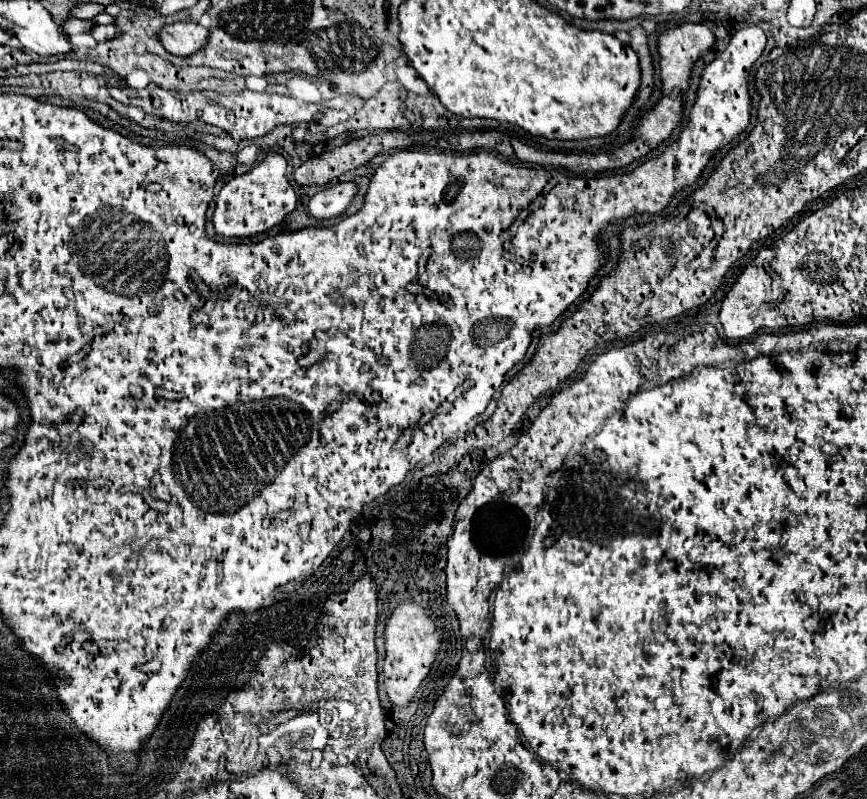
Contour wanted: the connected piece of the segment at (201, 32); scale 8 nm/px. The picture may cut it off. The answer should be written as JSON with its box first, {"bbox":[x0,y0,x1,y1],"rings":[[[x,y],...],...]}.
{"bbox":[159,21,209,57],"rings":[[[191,21],[173,23],[159,31],[159,41],[163,43],[163,47],[169,53],[181,55],[181,57],[199,53],[199,49],[207,45],[207,37],[209,37],[209,29],[205,29],[199,23],[191,23]]]}

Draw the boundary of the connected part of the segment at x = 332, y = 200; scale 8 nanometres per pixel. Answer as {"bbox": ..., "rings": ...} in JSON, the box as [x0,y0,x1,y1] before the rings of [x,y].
{"bbox":[307,181,359,221],"rings":[[[343,181],[319,191],[309,201],[309,207],[307,207],[309,217],[313,217],[315,221],[327,221],[337,215],[343,215],[351,207],[357,189],[359,189],[357,183]]]}

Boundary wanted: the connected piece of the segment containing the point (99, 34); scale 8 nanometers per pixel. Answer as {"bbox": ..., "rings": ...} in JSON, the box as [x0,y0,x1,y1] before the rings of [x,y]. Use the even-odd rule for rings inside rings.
{"bbox":[91,25,121,41],"rings":[[[95,25],[91,29],[91,35],[97,39],[97,41],[107,41],[107,39],[115,39],[121,35],[119,27],[117,25]]]}

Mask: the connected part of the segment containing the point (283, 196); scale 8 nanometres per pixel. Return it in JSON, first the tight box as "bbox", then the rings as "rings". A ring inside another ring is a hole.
{"bbox":[213,153,297,239],"rings":[[[269,153],[263,163],[255,165],[245,175],[233,177],[217,195],[217,205],[213,213],[215,233],[223,239],[241,239],[265,233],[271,227],[279,225],[295,209],[297,203],[297,195],[289,185],[285,171],[287,161],[277,153]]]}

